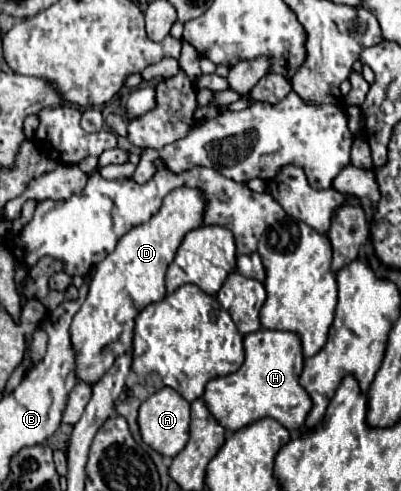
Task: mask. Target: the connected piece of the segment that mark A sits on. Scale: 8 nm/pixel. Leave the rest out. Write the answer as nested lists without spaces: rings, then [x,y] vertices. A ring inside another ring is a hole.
[[[163,388],[149,396],[139,408],[139,430],[145,444],[157,450],[163,456],[177,456],[189,442],[189,420],[191,420],[191,406],[177,390]]]

